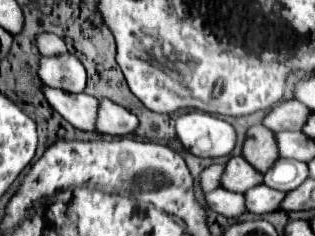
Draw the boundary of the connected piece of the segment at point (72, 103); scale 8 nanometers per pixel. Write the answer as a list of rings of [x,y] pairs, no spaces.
[[[43,86],[43,94],[47,96],[49,104],[77,130],[83,132],[97,132],[95,128],[95,116],[97,116],[97,98],[81,92],[81,94],[69,94],[61,92],[49,86]]]

